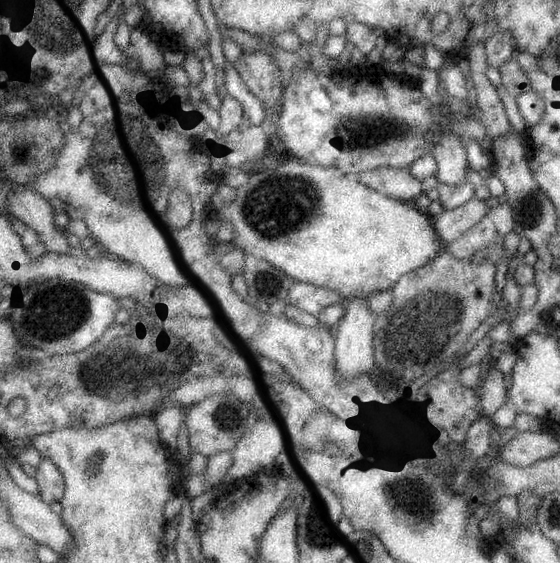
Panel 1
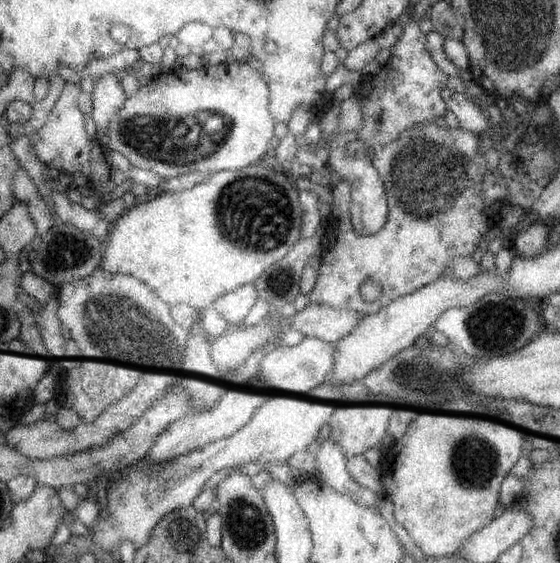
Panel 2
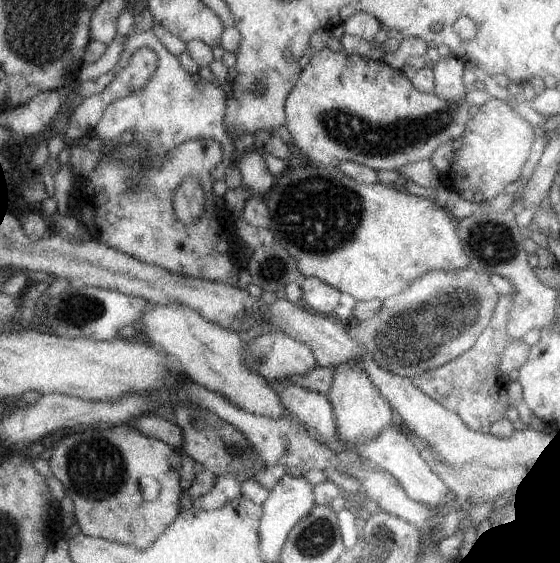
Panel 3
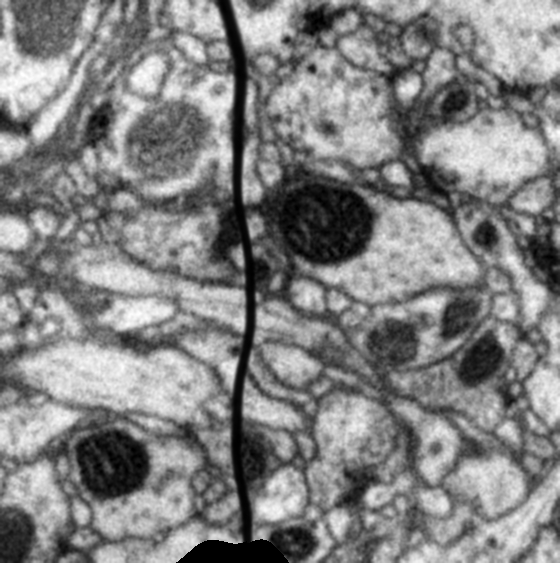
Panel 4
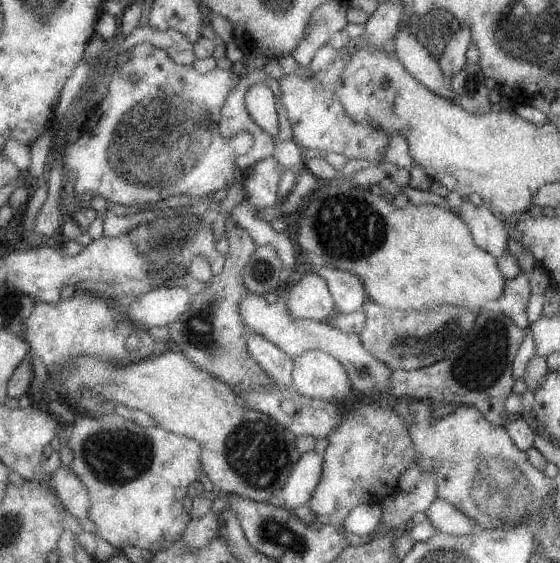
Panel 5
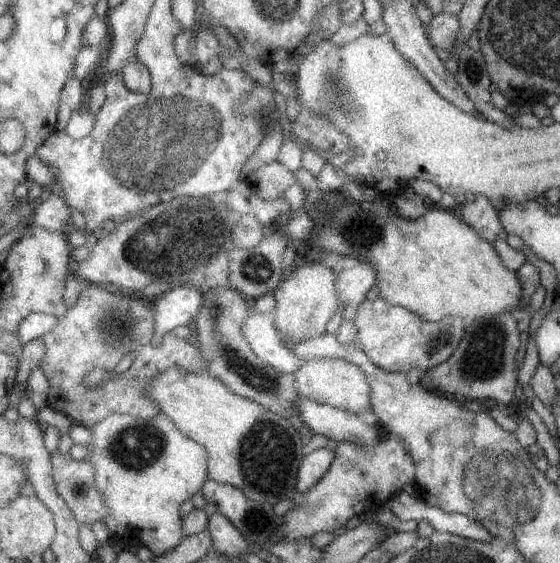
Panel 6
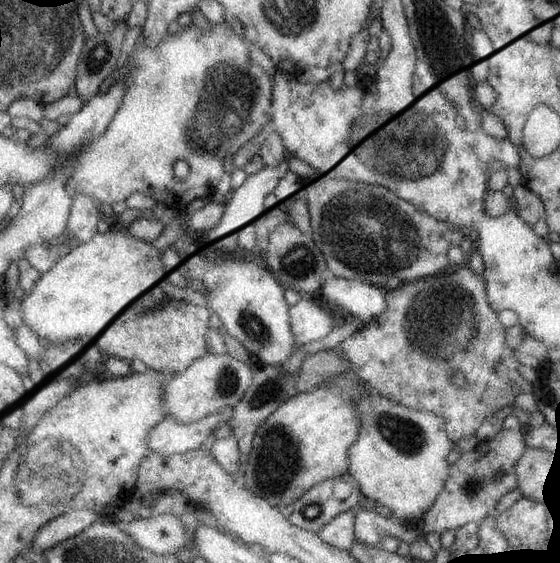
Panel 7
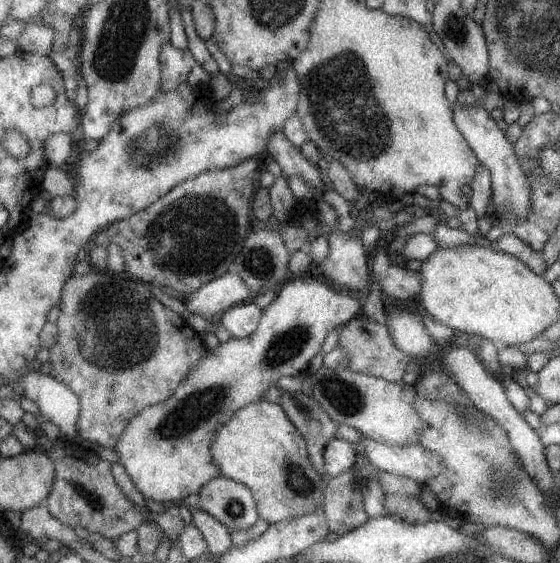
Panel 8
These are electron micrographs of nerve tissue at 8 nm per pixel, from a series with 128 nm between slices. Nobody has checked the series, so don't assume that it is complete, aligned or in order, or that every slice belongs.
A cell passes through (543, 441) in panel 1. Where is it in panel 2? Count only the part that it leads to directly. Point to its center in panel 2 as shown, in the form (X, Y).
(47, 440)

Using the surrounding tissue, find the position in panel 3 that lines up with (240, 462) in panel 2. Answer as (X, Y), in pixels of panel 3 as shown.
(322, 474)

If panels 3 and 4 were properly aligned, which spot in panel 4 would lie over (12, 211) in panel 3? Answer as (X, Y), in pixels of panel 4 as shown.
(18, 210)

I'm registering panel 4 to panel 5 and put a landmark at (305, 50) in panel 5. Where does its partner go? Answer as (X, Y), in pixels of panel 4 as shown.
(289, 52)

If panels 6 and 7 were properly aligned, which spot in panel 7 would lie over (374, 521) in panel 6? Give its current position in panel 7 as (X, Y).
(180, 514)

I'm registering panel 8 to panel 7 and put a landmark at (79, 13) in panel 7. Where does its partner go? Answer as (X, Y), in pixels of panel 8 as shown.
(483, 9)

